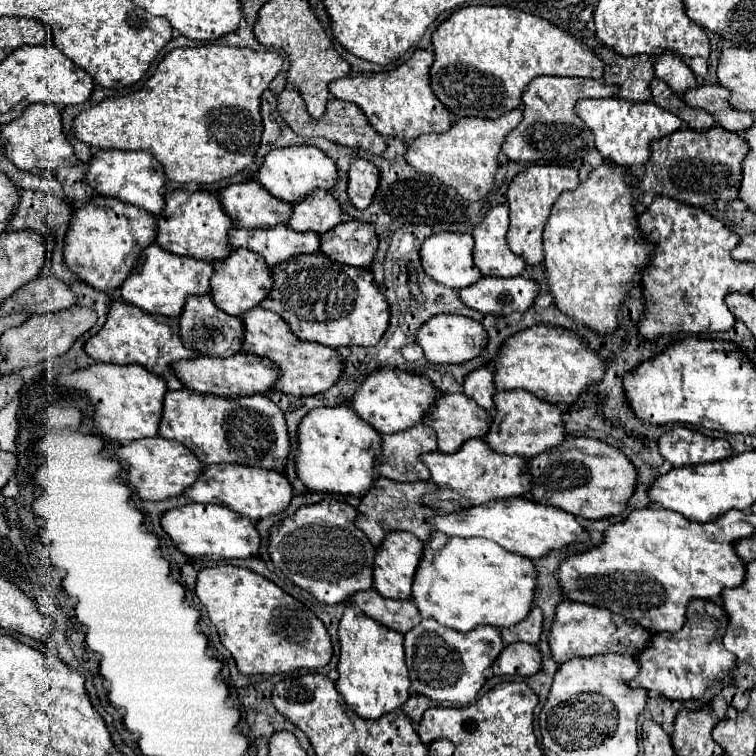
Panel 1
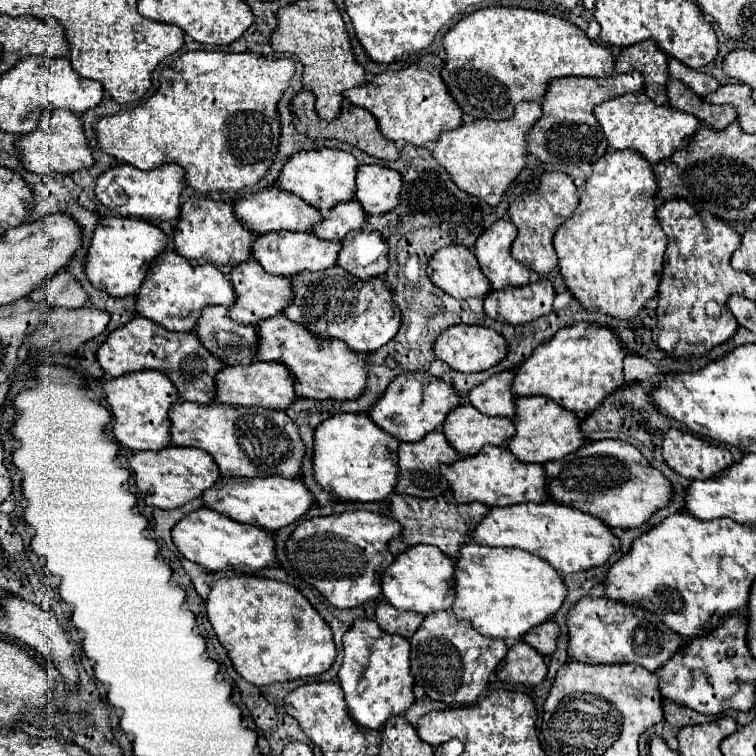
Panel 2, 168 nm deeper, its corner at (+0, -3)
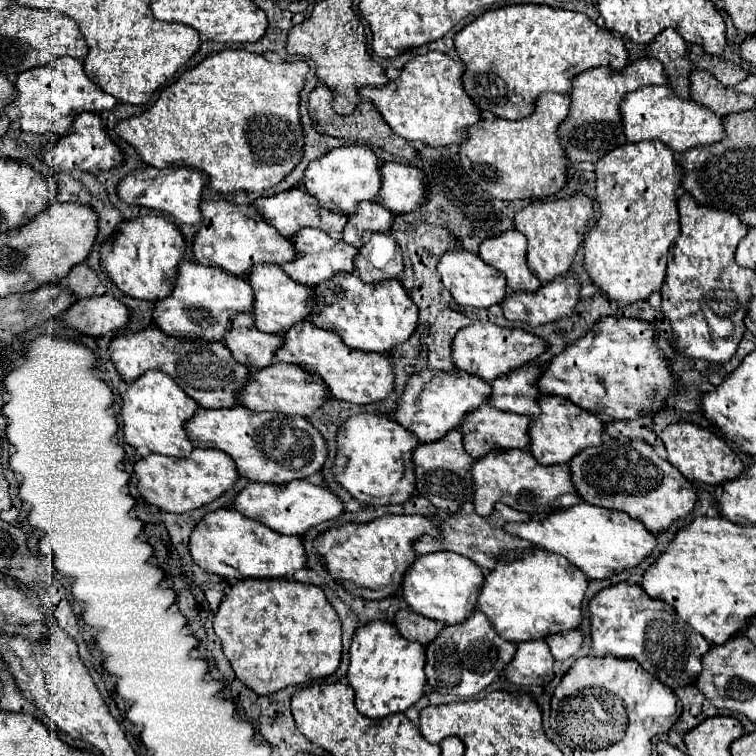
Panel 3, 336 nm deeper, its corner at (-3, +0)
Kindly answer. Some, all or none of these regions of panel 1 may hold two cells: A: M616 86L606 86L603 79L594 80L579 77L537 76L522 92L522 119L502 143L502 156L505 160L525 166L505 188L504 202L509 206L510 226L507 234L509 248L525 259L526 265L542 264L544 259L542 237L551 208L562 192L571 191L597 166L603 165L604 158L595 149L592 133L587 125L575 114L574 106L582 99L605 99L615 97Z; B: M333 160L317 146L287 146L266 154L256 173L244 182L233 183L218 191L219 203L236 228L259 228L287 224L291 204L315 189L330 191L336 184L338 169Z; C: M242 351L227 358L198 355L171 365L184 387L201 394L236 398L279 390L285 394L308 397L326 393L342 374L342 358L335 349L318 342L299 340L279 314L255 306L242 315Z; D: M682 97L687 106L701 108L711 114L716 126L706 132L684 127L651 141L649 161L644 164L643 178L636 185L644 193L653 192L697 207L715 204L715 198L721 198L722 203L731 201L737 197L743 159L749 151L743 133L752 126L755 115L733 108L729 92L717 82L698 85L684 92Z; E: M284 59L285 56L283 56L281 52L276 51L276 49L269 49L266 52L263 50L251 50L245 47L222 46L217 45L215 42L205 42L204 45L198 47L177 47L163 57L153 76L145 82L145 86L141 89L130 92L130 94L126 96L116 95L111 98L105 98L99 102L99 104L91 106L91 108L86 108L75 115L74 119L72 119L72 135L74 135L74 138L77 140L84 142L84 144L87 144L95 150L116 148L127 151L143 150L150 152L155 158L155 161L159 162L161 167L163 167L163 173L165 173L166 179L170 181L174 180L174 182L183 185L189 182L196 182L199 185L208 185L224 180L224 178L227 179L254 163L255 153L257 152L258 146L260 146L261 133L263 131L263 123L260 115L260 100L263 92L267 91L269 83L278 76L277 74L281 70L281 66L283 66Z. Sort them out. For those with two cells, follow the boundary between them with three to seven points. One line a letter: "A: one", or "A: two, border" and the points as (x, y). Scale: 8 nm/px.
A: two, border (526, 164), (566, 165), (573, 167), (581, 179)
B: two, border (252, 177), (280, 200), (287, 201), (290, 204)
C: two, border (242, 351), (267, 358), (278, 368), (279, 374), (274, 382), (274, 388)
D: two, border (716, 126), (719, 125), (730, 131), (742, 134)
E: one

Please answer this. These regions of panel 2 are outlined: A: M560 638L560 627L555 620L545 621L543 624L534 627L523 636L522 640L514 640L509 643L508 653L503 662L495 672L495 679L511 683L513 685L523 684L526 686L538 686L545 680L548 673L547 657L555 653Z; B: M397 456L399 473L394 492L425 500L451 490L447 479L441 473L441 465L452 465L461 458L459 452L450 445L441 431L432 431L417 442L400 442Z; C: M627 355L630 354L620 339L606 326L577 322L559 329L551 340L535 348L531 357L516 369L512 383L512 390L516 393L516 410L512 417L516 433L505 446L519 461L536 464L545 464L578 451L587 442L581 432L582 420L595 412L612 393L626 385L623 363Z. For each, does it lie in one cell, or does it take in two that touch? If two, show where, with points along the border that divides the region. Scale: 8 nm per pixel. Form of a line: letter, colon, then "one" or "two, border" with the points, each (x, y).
A: two, border (521, 640), (536, 648), (546, 657)
B: one
C: two, border (516, 396), (548, 396), (565, 408), (575, 412), (582, 419)

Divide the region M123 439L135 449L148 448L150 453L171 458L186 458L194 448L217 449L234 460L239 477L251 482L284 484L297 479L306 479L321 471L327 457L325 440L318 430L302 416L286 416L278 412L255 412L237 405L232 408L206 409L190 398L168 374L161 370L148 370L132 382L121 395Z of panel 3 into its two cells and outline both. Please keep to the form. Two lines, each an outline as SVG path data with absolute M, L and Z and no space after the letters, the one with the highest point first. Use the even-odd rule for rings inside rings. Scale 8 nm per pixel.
M148 370L132 382L121 395L123 439L135 449L148 448L150 453L162 454L171 458L186 458L194 449L186 437L184 425L196 413L199 404L190 398L168 374L161 370Z
M237 405L206 409L199 406L184 425L186 437L194 448L217 449L234 460L239 477L251 482L284 484L306 479L321 471L327 457L325 440L302 416L278 412L255 412Z

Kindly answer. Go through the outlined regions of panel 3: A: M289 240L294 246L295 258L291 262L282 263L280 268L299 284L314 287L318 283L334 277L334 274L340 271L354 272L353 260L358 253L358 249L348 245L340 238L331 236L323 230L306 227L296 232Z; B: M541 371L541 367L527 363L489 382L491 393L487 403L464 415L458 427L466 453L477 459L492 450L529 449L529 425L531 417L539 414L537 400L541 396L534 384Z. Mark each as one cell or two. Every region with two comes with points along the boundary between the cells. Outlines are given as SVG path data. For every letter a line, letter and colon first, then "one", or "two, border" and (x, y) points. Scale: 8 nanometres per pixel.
A: one
B: two, border (486, 403), (505, 411), (513, 411), (530, 417)

